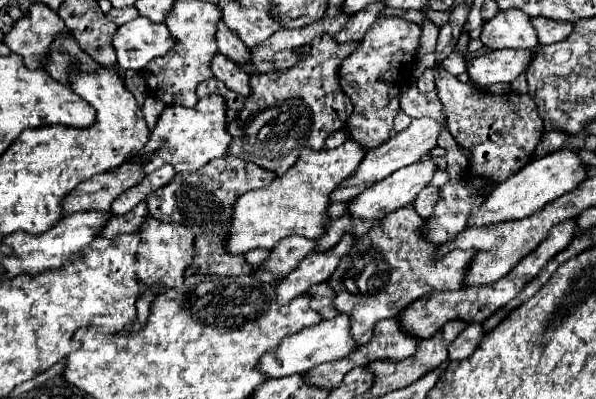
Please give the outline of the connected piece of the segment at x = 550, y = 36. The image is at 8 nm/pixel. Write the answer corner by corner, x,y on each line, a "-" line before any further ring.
535,17
531,19
531,25
533,29
537,31
537,37
539,37
539,43
541,45
551,45
551,43
557,43
557,41
563,41
571,35
573,31
573,23
565,23
565,21
551,21
551,19
545,19
545,17

